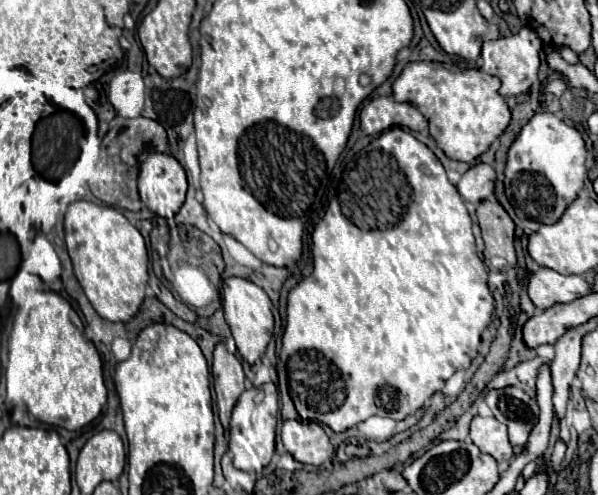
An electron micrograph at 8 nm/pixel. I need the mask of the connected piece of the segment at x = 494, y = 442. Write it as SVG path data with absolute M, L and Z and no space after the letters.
M474 417L472 425L470 425L470 437L482 453L492 455L498 463L506 463L514 455L512 445L508 441L506 425L502 425L494 417L488 417L488 419Z

